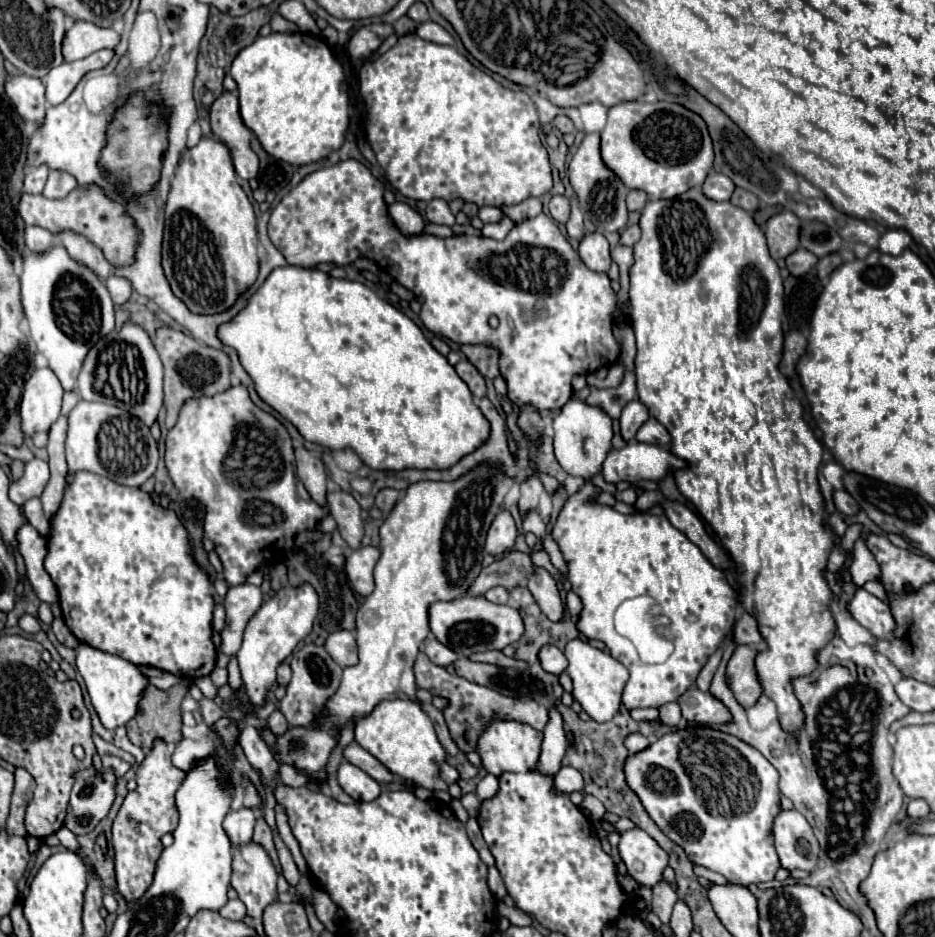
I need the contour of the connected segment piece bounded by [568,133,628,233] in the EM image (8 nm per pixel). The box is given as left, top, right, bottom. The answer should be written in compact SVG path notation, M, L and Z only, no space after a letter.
M588 133L582 141L582 145L578 147L578 151L574 153L572 161L570 161L570 167L568 167L568 177L570 177L570 183L578 195L578 201L580 205L584 207L584 211L596 219L592 221L598 231L606 233L606 231L620 231L626 227L626 221L628 221L628 209L626 209L626 185L620 181L620 177L606 167L606 163L602 161L602 155L600 155L600 133Z

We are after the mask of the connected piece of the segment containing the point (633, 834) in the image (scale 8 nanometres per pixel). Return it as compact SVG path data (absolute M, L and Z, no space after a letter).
M624 831L618 849L628 873L642 887L652 889L658 881L662 881L662 873L668 867L668 853L646 831Z

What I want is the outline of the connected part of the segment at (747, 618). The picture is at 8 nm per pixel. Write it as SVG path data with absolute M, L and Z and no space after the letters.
M742 613L736 621L736 627L734 627L734 643L740 645L752 645L756 647L764 637L760 635L760 629L758 629L758 621L750 615L750 613Z

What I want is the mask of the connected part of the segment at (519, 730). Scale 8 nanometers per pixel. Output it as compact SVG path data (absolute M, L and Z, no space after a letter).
M490 717L488 723L484 723L484 731L480 733L476 741L476 751L484 761L486 773L494 777L502 777L504 773L526 773L536 769L536 761L540 757L540 747L542 747L542 733L536 731L534 727L528 727L518 721L510 719L500 719L500 717Z

